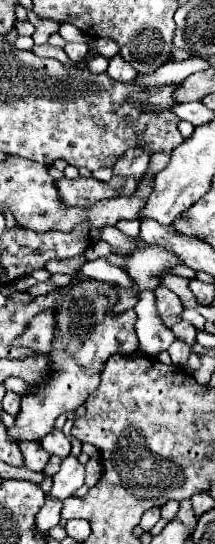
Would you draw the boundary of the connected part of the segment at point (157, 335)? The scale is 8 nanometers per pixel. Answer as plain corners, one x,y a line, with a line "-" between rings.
146,290
138,294
138,304
134,306
134,312
138,316
136,320
136,334
140,340
140,348
148,354
160,354
168,350
168,346
176,340
174,332
162,324
162,318
156,310
156,296
154,292

